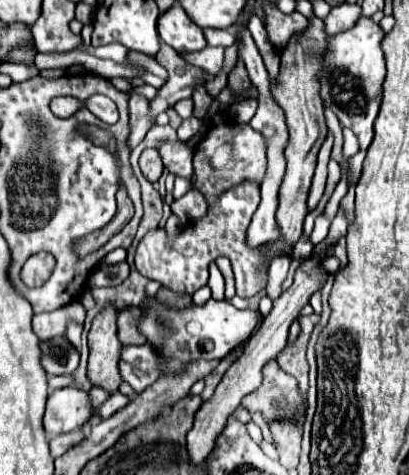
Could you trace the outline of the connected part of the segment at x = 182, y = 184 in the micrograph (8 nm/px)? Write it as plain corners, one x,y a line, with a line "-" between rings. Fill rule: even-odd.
176,177
176,181
174,181
174,189
172,189
172,197
174,197
174,199
180,199
180,197
186,195
192,187
194,187
194,185
192,185
192,179

